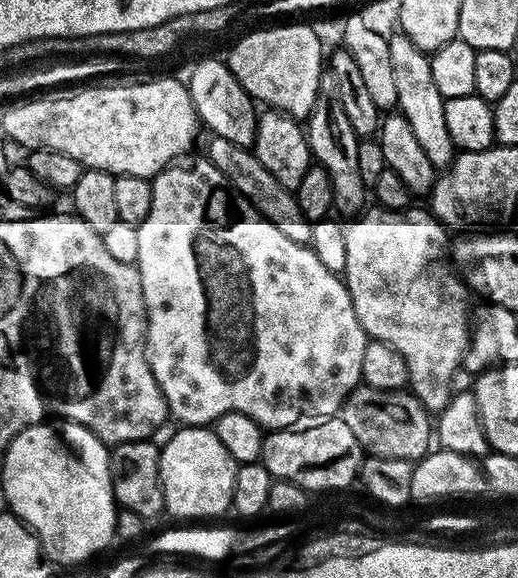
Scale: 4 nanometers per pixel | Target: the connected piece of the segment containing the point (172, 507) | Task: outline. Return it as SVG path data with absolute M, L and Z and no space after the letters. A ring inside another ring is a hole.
M182 426L179 427L176 438L168 445L161 447L160 478L164 490L165 511L179 516L182 522L202 522L205 516L222 516L231 511L233 494L236 490L236 478L239 468L237 460L224 450L224 442L216 438L216 434L206 426Z

